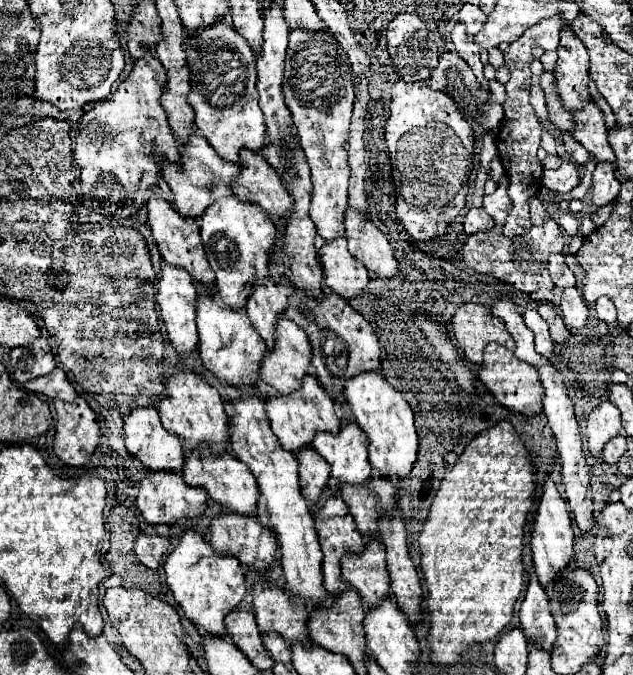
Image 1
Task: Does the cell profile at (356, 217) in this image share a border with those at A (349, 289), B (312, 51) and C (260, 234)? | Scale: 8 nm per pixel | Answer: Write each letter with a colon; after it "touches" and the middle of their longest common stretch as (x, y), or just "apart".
A: touches (355, 257)
B: touches (343, 221)
C: apart

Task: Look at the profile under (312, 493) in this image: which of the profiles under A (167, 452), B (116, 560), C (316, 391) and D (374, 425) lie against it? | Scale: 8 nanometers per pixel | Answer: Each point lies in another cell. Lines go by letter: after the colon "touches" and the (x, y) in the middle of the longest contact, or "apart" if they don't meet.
A: apart
B: apart
C: touches (302, 446)
D: apart

